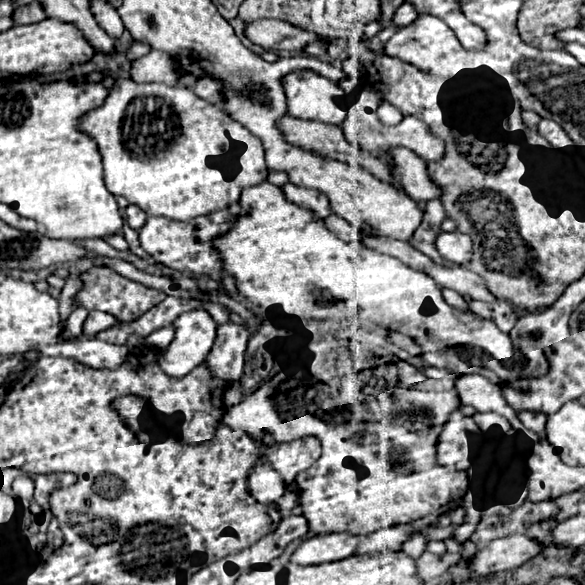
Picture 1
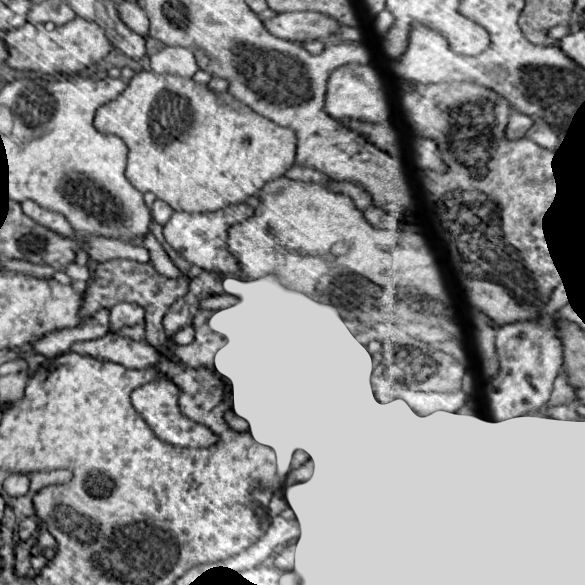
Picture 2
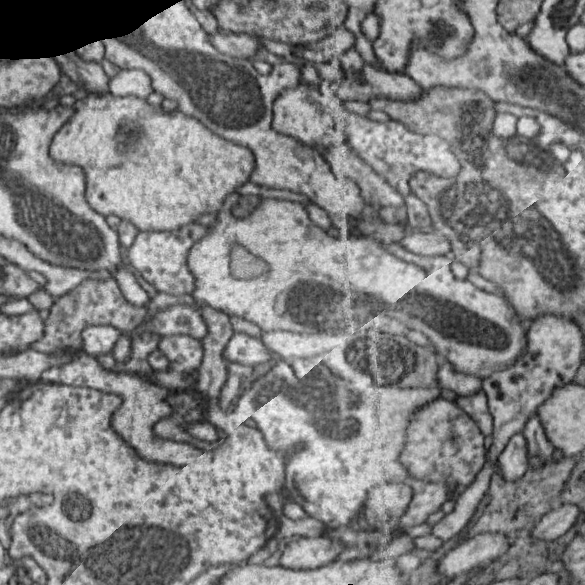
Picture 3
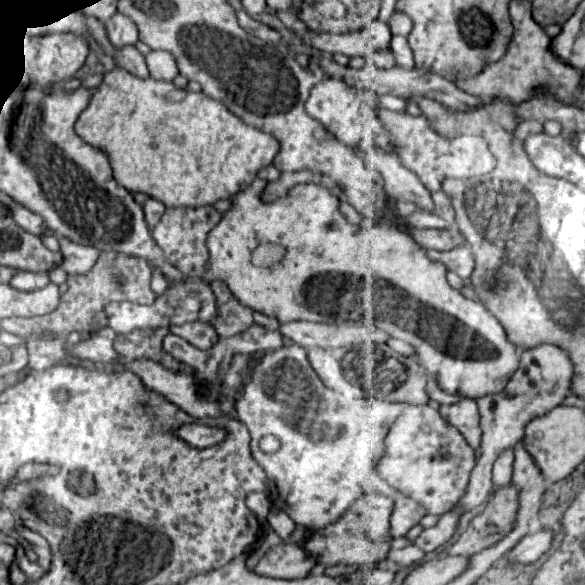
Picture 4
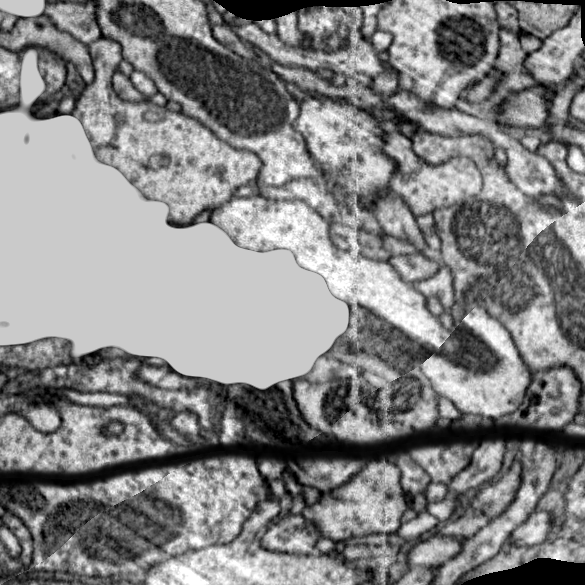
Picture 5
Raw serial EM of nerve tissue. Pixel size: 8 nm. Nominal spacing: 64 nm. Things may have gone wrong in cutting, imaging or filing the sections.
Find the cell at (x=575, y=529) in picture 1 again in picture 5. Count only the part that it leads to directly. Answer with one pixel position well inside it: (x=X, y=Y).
(x=536, y=530)

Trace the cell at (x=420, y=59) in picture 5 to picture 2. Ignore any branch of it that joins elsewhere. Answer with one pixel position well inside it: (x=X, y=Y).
(x=435, y=3)

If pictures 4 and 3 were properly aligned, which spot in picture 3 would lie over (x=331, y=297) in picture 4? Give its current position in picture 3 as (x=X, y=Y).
(x=310, y=307)

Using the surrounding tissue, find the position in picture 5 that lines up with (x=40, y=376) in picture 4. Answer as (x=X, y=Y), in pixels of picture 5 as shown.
(x=26, y=404)

